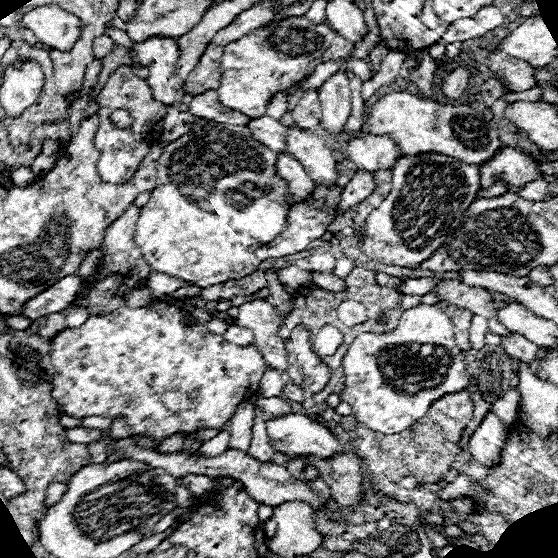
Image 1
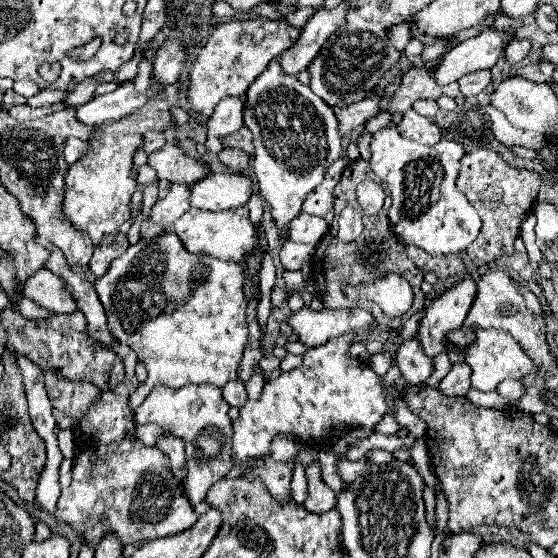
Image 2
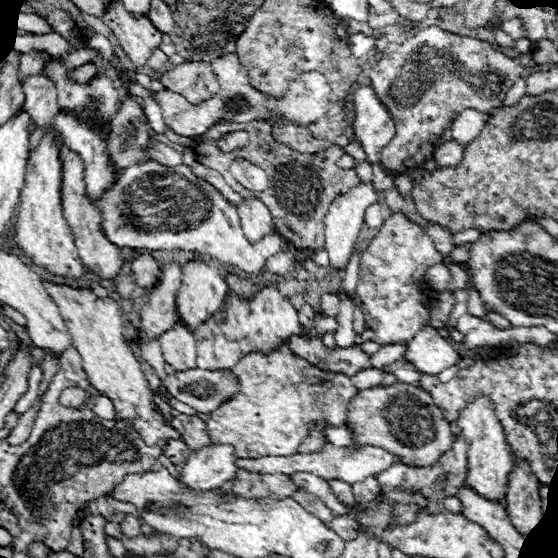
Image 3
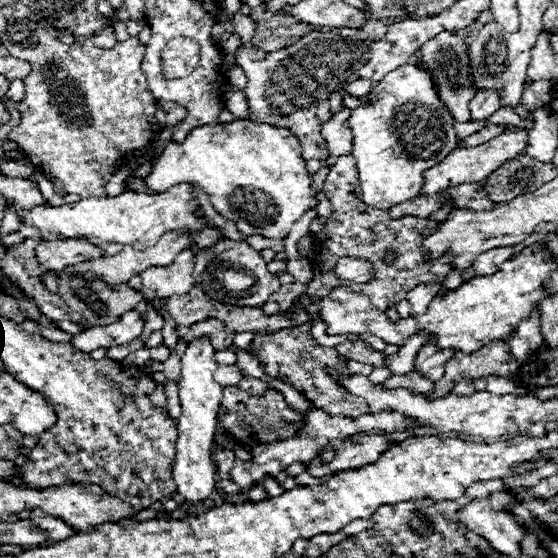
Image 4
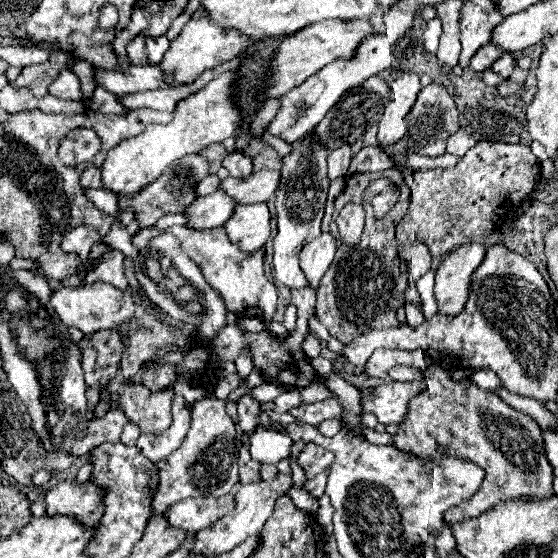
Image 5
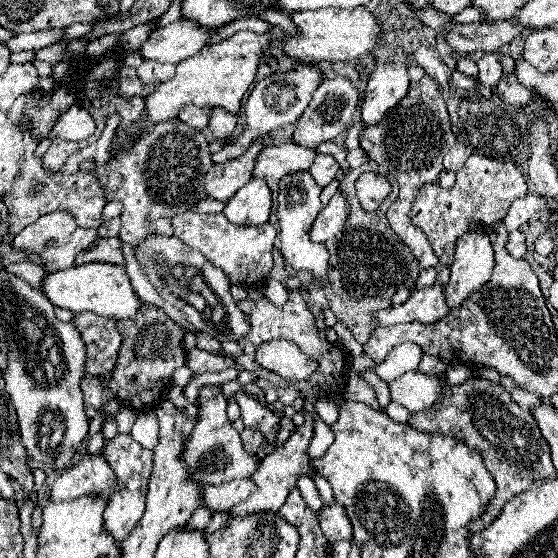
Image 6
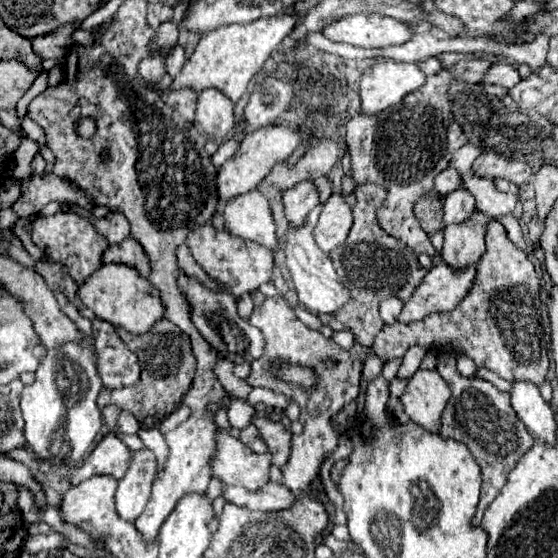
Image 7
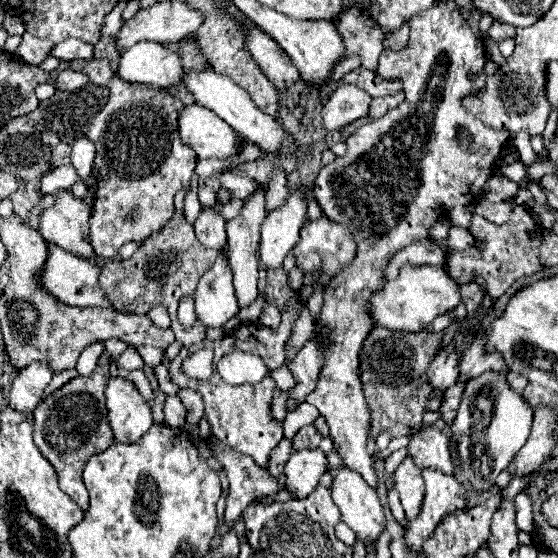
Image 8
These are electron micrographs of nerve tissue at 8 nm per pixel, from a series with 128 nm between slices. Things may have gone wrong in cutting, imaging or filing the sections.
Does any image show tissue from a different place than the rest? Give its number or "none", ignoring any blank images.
4

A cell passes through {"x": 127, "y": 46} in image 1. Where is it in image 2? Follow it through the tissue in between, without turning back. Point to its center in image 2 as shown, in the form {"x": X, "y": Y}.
{"x": 29, "y": 310}

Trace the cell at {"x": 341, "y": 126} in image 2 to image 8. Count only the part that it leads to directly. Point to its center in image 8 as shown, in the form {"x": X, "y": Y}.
{"x": 242, "y": 235}

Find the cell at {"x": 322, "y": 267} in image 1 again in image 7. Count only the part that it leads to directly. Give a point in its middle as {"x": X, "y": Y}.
{"x": 337, "y": 217}

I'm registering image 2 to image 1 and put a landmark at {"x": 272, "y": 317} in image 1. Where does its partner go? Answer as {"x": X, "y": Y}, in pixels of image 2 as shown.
{"x": 301, "y": 310}

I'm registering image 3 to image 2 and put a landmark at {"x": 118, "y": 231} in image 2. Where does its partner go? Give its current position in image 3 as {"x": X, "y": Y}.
{"x": 178, "y": 414}

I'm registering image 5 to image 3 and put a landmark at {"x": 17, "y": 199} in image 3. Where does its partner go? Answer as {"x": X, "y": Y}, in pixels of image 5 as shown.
{"x": 278, "y": 36}

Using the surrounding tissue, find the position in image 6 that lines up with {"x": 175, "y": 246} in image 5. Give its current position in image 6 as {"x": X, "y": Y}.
{"x": 168, "y": 228}

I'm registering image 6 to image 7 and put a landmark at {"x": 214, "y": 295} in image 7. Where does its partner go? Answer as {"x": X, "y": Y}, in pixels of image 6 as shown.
{"x": 214, "y": 278}

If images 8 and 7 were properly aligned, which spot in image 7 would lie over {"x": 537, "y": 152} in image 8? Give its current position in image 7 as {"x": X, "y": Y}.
{"x": 17, "y": 146}

